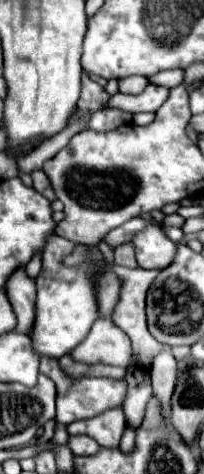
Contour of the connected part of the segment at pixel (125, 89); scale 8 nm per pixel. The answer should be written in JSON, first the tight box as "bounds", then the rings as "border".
{"bounds":[118,76,148,94],"border":[[[130,76],[130,78],[124,78],[118,84],[118,92],[122,92],[122,94],[140,94],[146,86],[148,86],[146,78],[142,78],[142,76]]]}

